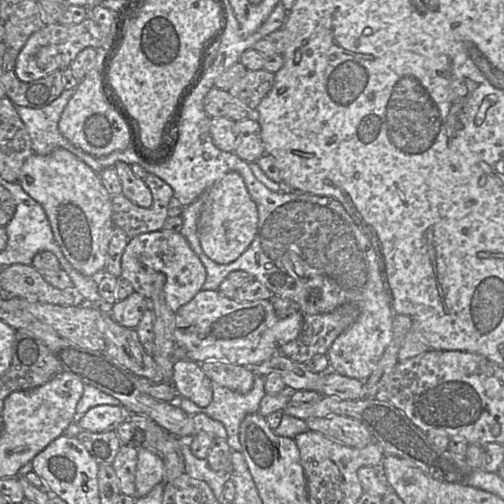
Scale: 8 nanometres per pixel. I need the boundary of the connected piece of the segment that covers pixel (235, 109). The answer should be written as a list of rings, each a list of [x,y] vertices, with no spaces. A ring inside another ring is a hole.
[[[213,87],[204,99],[204,110],[210,118],[224,117],[235,122],[241,120],[258,121],[257,109],[243,105],[229,91]]]

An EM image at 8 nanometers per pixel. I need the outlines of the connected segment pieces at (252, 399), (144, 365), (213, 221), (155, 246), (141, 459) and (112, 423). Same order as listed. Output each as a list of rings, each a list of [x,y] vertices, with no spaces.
[[[256,374],[253,387],[247,394],[239,394],[212,383],[212,402],[200,407],[191,400],[177,396],[177,405],[188,415],[203,413],[222,423],[227,431],[227,443],[232,450],[240,451],[239,428],[243,419],[259,412],[260,401],[265,394],[264,377]]]
[[[105,302],[95,305],[103,312],[105,353],[139,377],[164,382],[161,369],[142,346],[135,329],[118,324],[110,316],[111,305]]]
[[[226,173],[207,190],[207,200],[198,218],[198,236],[204,253],[218,264],[229,264],[240,257],[253,241],[258,226],[258,210],[242,176]]]
[[[164,229],[131,238],[121,259],[121,276],[131,283],[134,292],[151,300],[164,295],[168,307],[176,312],[202,290],[206,268],[181,233]]]
[[[146,447],[138,449],[134,498],[146,496],[156,485],[164,483],[165,467],[160,454]]]
[[[100,405],[89,409],[75,422],[88,432],[101,433],[115,431],[123,422],[127,421],[131,413],[123,406]]]

